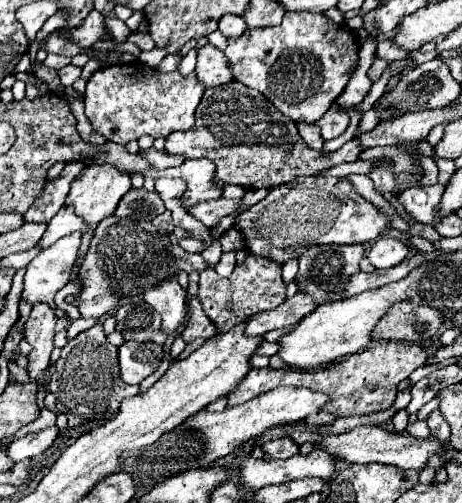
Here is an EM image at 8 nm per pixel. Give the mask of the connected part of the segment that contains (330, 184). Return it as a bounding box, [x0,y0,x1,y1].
[238,176,390,264]

